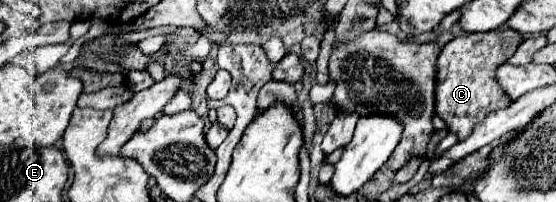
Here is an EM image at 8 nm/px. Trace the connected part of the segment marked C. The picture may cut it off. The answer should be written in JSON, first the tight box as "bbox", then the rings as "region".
{"bbox":[436,27,524,139],"region":[[[502,27],[498,31],[486,31],[482,35],[462,35],[452,39],[438,57],[438,79],[436,79],[436,115],[442,117],[448,123],[450,133],[456,133],[458,139],[466,139],[470,135],[470,129],[474,123],[482,121],[490,111],[508,107],[512,101],[506,97],[504,89],[496,81],[496,69],[506,63],[518,49],[518,45],[524,41],[524,35],[510,27]]]}

